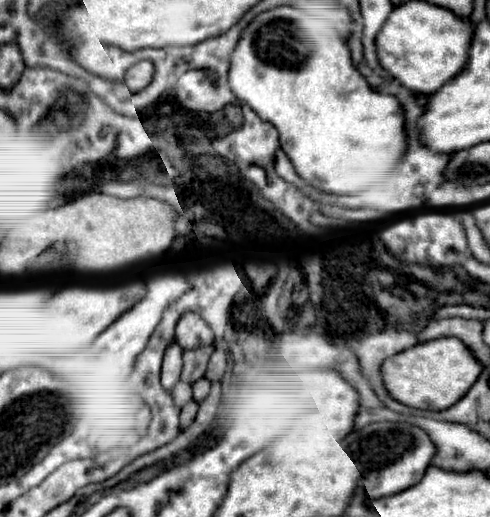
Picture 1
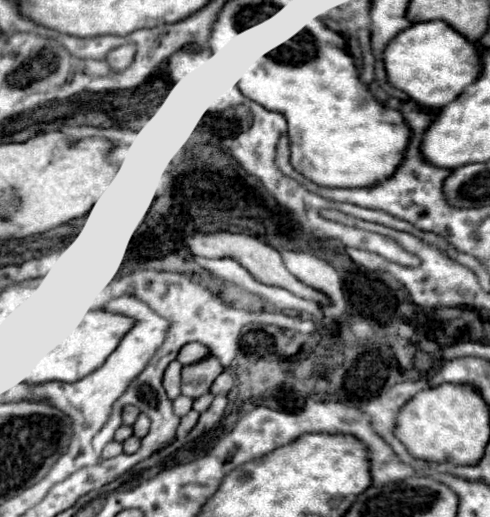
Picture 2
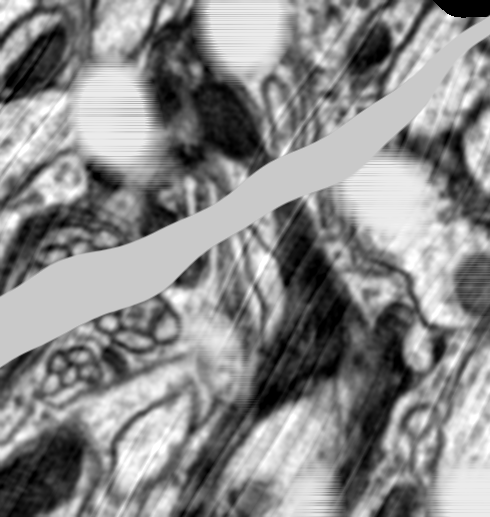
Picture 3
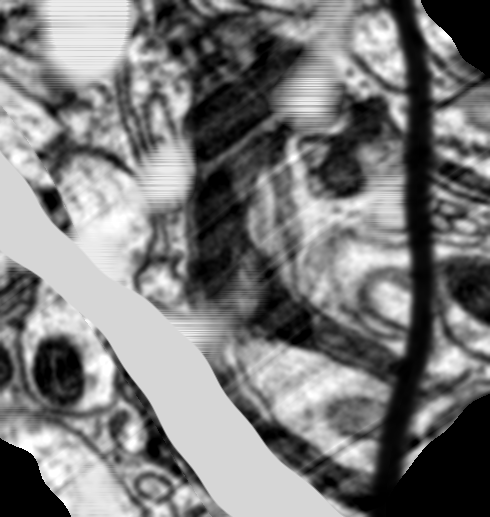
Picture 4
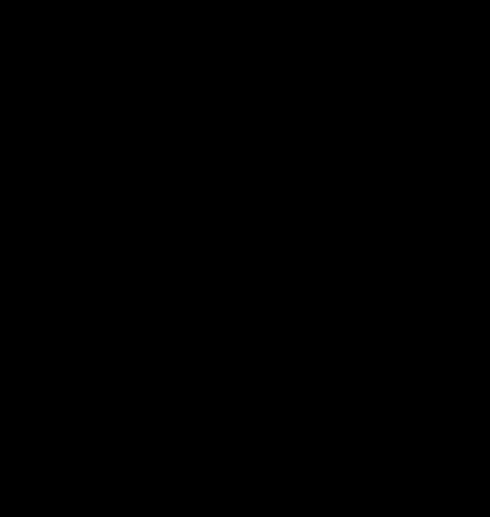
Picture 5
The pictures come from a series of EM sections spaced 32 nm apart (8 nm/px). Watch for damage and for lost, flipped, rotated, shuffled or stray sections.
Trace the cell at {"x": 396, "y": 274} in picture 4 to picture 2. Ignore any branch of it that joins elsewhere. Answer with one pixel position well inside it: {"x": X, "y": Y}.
{"x": 74, "y": 347}

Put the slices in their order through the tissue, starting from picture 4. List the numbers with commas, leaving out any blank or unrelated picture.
4, 1, 3, 2

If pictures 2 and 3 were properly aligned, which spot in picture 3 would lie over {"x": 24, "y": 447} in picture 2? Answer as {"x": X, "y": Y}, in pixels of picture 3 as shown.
{"x": 41, "y": 478}

